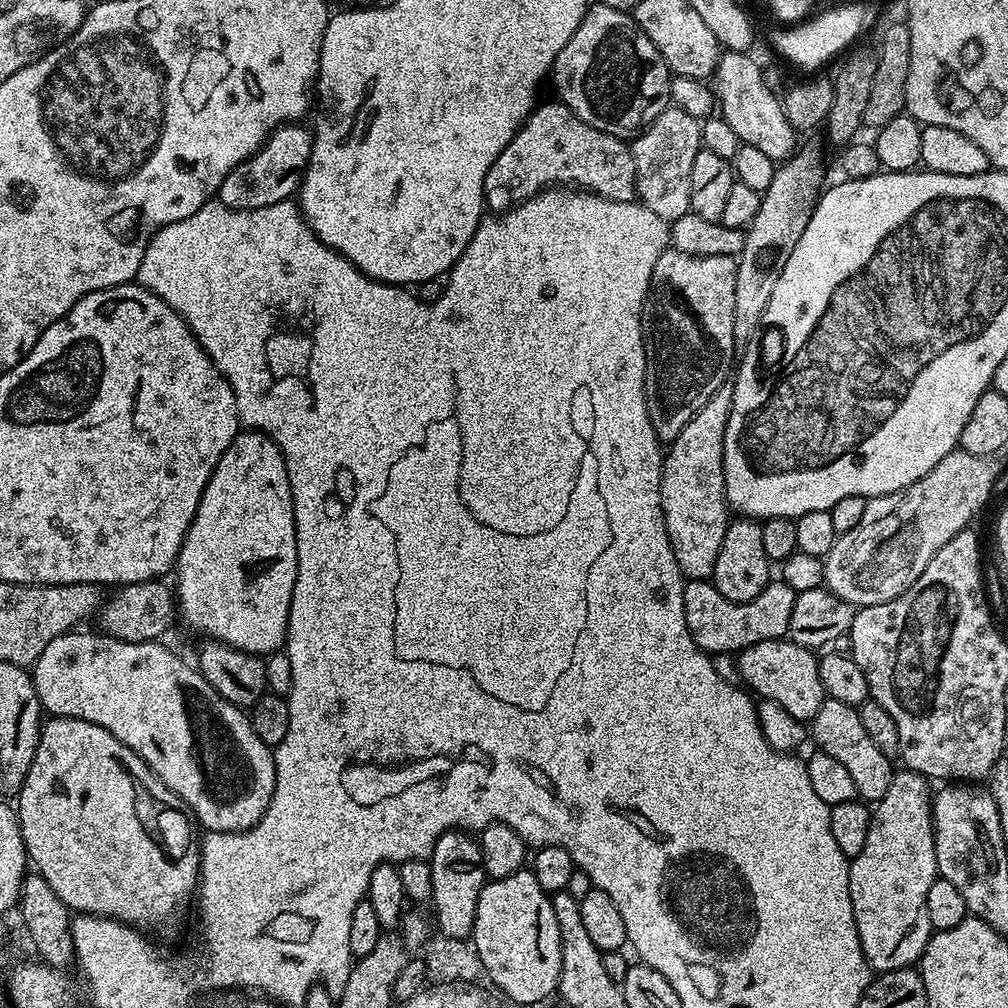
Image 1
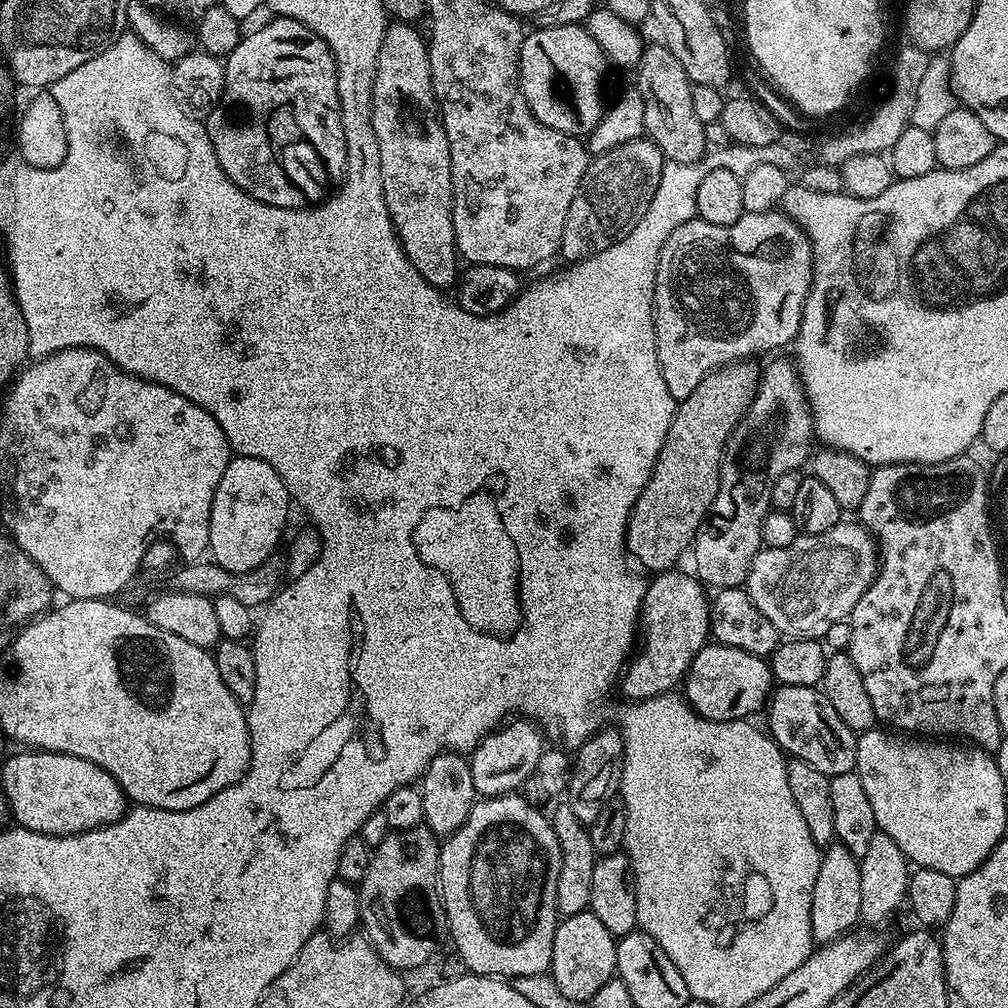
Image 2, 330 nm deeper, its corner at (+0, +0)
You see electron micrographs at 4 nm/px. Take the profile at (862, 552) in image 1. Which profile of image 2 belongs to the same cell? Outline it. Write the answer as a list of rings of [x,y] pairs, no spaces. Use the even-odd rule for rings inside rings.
[[[841,522],[822,534],[797,535],[790,546],[761,547],[748,571],[746,587],[754,606],[770,618],[781,637],[820,640],[839,620],[851,617],[877,567],[878,549],[872,533],[859,522]]]

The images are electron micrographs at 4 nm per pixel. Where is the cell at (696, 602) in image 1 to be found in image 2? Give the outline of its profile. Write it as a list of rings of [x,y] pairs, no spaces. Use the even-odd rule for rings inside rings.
[[[680,571],[662,572],[647,581],[644,600],[640,603],[638,625],[642,633],[642,643],[618,680],[618,692],[620,688],[625,701],[646,700],[650,696],[660,696],[663,692],[679,689],[698,650],[709,643],[709,593],[695,575],[687,576]]]

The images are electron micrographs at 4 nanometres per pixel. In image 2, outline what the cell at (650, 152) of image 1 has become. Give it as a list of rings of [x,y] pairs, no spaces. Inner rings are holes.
[[[647,138],[626,142],[606,154],[595,157],[589,163],[586,174],[578,186],[578,194],[574,194],[574,202],[570,202],[570,211],[566,213],[566,227],[562,230],[559,259],[564,259],[564,262],[584,260],[587,256],[598,254],[614,246],[614,242],[626,238],[626,234],[630,234],[630,230],[634,230],[634,226],[642,222],[642,214],[650,210],[650,202],[654,202],[654,192],[658,190],[665,163],[662,150]]]

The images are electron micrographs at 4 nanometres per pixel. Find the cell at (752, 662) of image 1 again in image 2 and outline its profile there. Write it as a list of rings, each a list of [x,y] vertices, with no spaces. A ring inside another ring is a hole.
[[[715,642],[704,645],[682,681],[682,695],[688,705],[707,720],[748,720],[767,705],[774,691],[772,669],[762,656],[746,654],[734,646]]]

